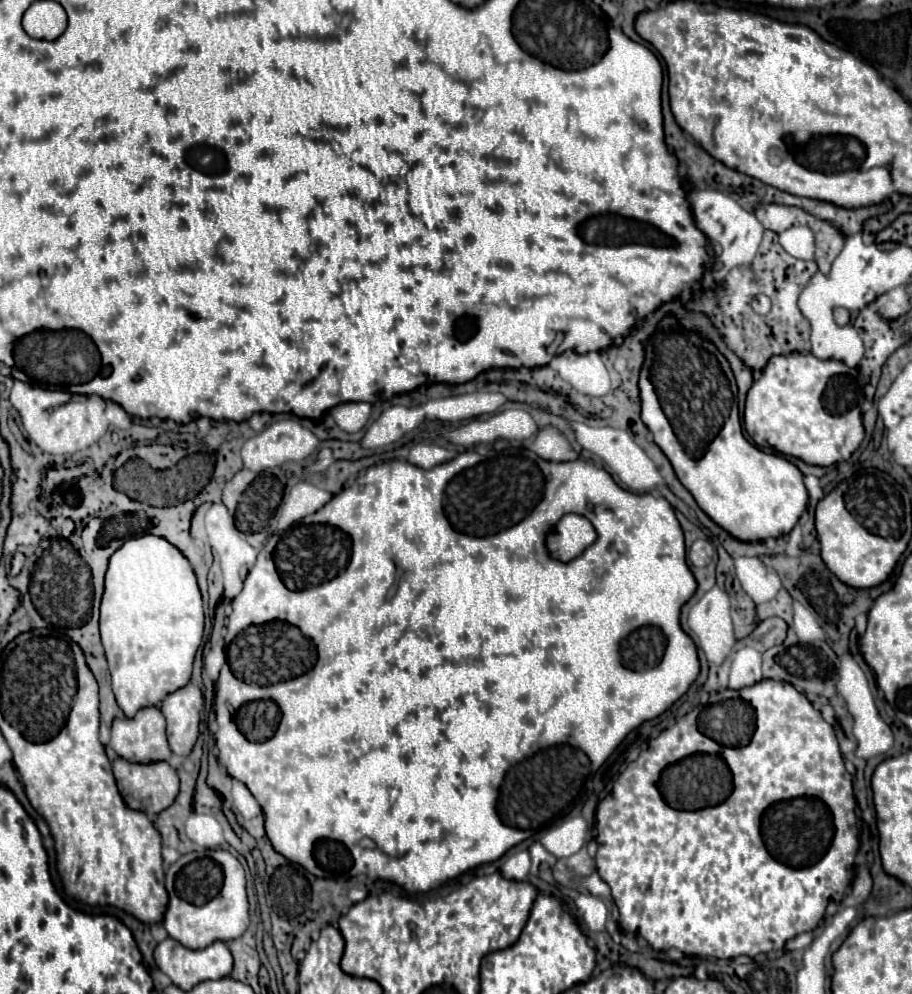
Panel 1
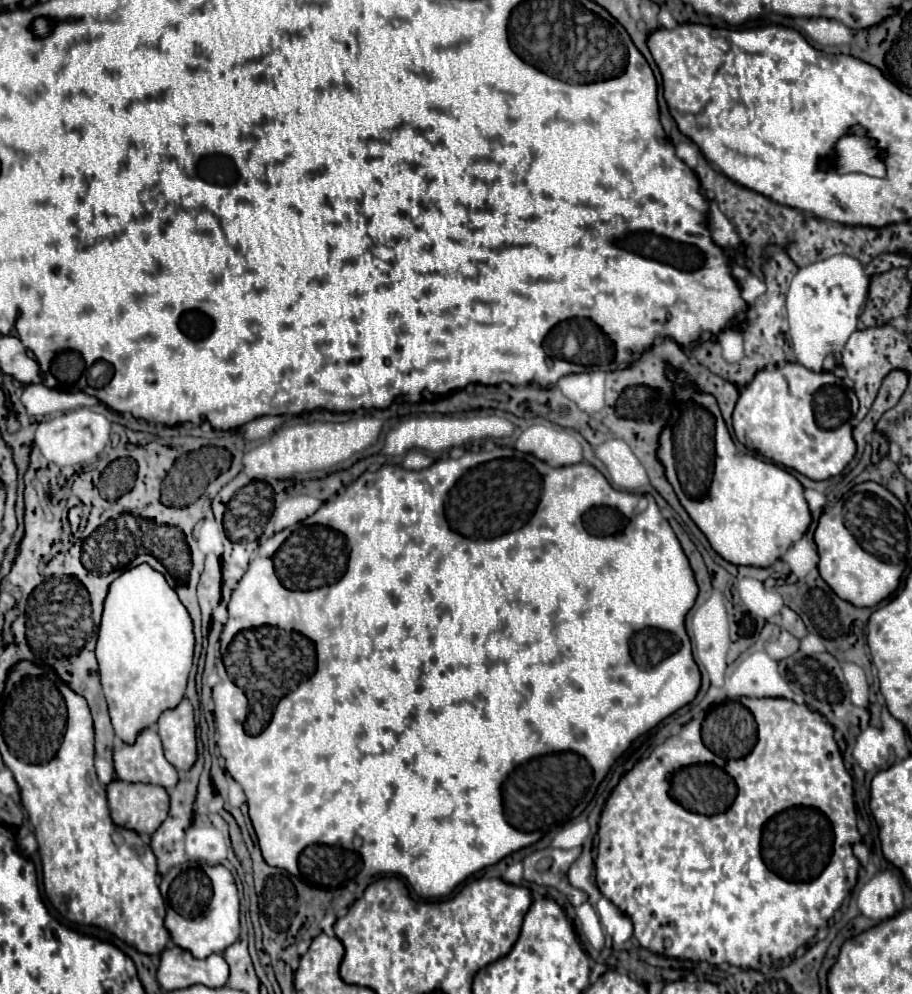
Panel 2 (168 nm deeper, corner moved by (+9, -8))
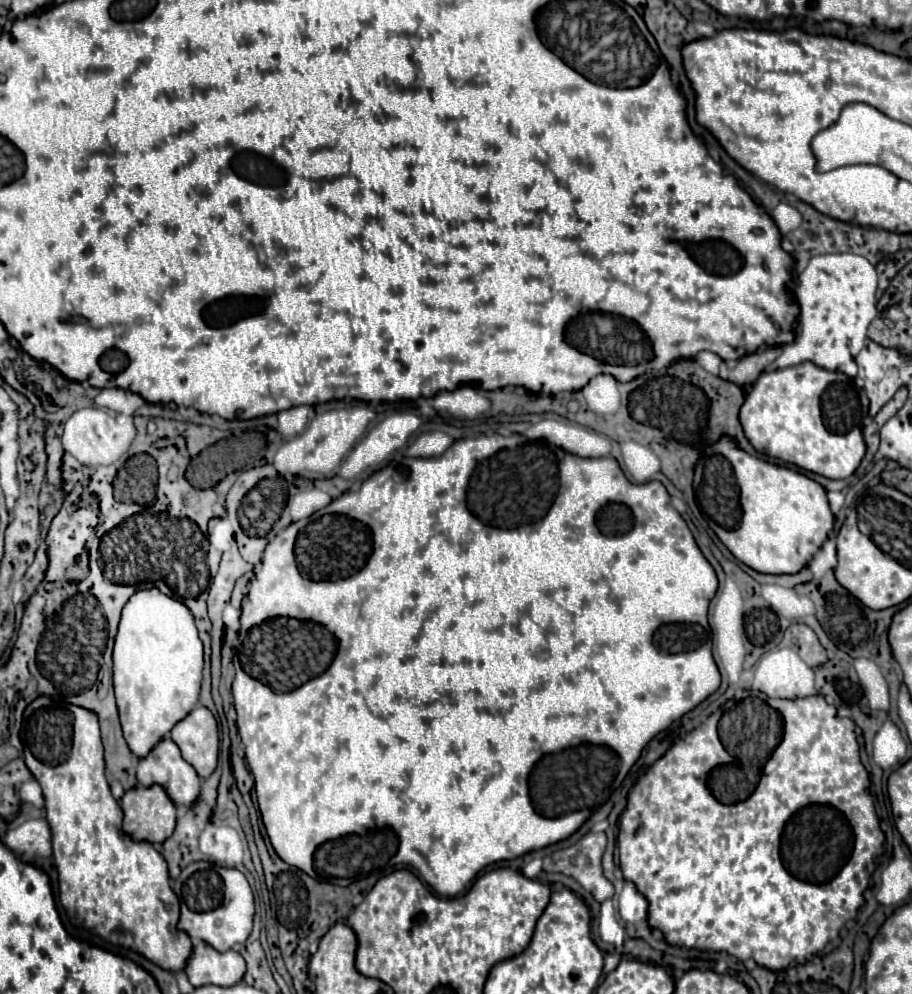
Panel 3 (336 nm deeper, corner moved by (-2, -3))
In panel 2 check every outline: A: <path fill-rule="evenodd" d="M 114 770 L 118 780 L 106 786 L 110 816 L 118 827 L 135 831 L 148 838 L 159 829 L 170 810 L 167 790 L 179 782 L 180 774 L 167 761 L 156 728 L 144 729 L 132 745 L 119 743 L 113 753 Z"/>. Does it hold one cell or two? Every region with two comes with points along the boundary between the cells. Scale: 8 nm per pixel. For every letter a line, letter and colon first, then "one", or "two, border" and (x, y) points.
A: two, border (118, 780), (159, 784), (166, 790)

